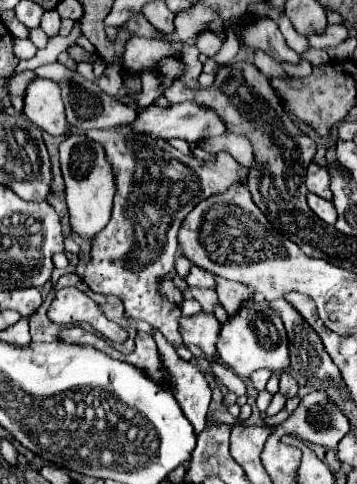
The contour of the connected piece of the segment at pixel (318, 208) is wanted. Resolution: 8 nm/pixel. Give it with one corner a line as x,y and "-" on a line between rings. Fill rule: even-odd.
309,193
309,195
307,195
307,203
309,203
309,207
313,209
313,213
315,213
319,219
323,219
323,221
329,223
329,225
335,225
335,221
337,221
337,211
335,211
335,207
333,207
331,201
325,201
325,199
317,197
315,193

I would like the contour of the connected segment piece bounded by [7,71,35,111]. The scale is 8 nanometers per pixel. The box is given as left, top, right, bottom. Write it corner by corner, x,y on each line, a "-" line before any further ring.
23,71
23,73
7,79
7,93
11,97
11,105
15,107
15,111
23,109
23,91
25,91
27,81
31,81
31,75
35,75
35,73
33,71

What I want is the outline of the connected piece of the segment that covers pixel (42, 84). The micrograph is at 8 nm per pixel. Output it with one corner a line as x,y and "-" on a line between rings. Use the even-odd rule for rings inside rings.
35,77
25,91
25,109
23,113
39,129
45,129
51,135
61,135
69,131
65,119
65,107
61,101
59,83
45,77

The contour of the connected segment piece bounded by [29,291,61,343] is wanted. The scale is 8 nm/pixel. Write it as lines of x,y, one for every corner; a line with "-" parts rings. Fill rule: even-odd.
52,291
47,295
45,303
42,303
41,309
38,309
29,319
31,327
31,341
33,343
43,343
43,341
57,341
57,333
61,327
57,323
51,323
47,316
47,310
54,298
-
44,315
47,317
47,323
44,323

